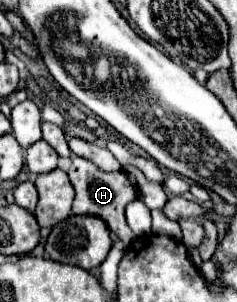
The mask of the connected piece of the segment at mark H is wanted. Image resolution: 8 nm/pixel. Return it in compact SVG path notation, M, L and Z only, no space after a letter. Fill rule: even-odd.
M74 156L72 158L72 166L68 170L68 178L76 190L76 198L74 198L74 204L72 204L72 214L92 214L92 216L98 216L102 218L108 228L112 232L118 234L118 238L122 242L128 242L132 244L134 242L134 234L132 230L128 228L126 224L126 216L124 216L124 208L138 198L128 174L124 174L122 170L118 172L104 172L100 168L94 166L94 162L88 162L86 158L80 158L80 156Z

